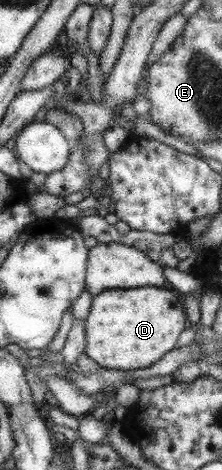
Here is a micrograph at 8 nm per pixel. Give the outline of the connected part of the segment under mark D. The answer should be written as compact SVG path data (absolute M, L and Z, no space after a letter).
M155 286L108 289L99 292L92 302L92 314L83 321L84 354L104 369L134 371L146 369L174 348L186 318L178 298Z

